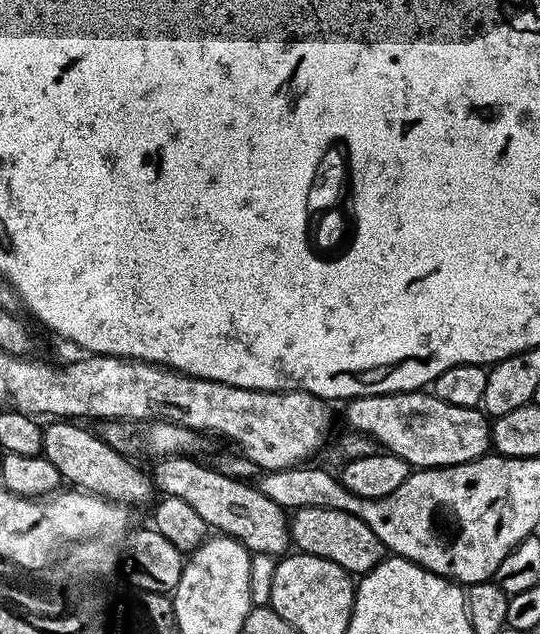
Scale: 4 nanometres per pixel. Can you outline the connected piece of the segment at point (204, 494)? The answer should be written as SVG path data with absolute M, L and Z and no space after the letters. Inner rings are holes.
M165 456L157 459L156 469L150 475L157 489L161 488L164 496L182 498L190 502L194 514L217 533L233 536L249 553L257 556L280 558L290 548L290 516L285 509L278 506L262 494L259 487L243 484L232 476L223 476L191 456ZM288 548L288 549L287 549Z

